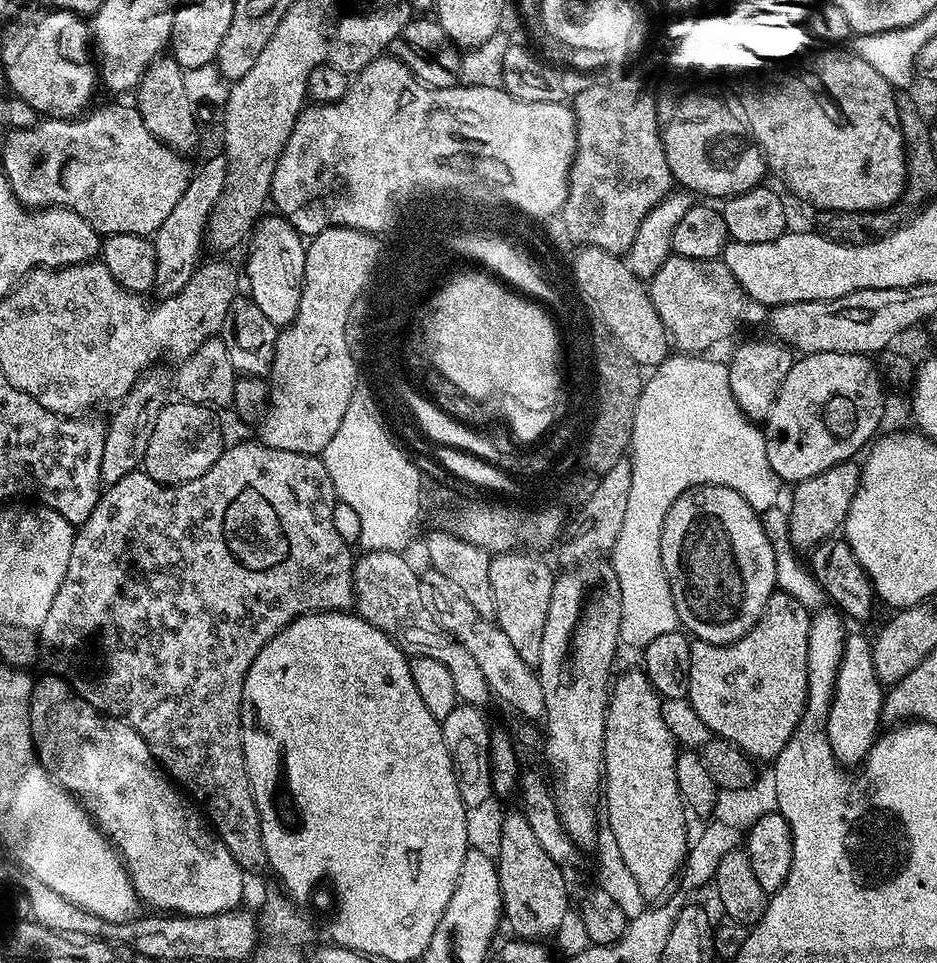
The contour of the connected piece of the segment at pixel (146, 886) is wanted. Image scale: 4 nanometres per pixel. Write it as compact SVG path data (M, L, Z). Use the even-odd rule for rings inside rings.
M47 674L41 680L37 679L32 686L32 697L28 703L28 713L30 714L30 726L32 727L32 741L36 743L36 754L44 763L44 768L51 774L57 782L65 788L66 791L72 793L80 804L92 817L92 821L96 827L108 837L108 841L115 846L119 852L124 866L128 870L128 877L132 880L132 884L136 887L141 901L145 905L148 904L149 909L159 910L164 914L179 914L182 916L209 916L210 914L218 914L219 912L230 912L237 907L236 904L244 896L244 876L245 869L238 866L238 862L234 862L234 858L230 854L230 850L226 850L226 846L220 841L219 836L210 827L209 821L202 815L201 809L173 781L167 772L158 763L152 751L148 748L148 743L142 738L142 734L138 734L138 730L134 730L122 719L115 716L109 716L99 712L94 706L90 706L77 692L72 691L72 685L67 680L55 675Z

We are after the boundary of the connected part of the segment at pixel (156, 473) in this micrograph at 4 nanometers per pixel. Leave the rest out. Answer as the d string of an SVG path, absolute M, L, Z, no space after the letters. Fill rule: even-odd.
M169 402L154 422L154 434L150 434L150 446L142 461L142 471L160 484L185 484L210 470L226 447L220 433L217 413L202 404ZM176 403L176 404L175 404Z

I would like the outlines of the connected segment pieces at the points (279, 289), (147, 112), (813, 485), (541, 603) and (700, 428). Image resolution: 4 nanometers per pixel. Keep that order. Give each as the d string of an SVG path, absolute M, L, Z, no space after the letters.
M268 214L257 220L250 233L251 244L252 249L248 252L250 299L262 310L262 314L266 314L266 318L270 318L270 322L276 324L277 329L286 328L298 314L298 302L302 298L306 266L305 237L283 216Z
M161 55L159 60L148 67L140 80L139 88L135 89L134 106L142 114L142 122L146 122L146 130L150 130L154 138L158 138L160 143L168 145L175 152L188 154L199 142L200 136L196 133L196 116L192 113L194 101L186 90L184 74L185 69L171 55Z
M855 459L843 460L830 470L822 470L791 489L792 505L787 505L788 537L793 548L812 550L825 540L833 539L843 529L854 494L858 494L861 465Z
M513 550L495 553L490 562L495 624L510 638L519 657L531 666L538 662L538 654L542 654L542 630L546 626L546 610L550 610L550 594L556 581L551 566L540 556L543 555L528 550Z
M700 354L669 355L668 359L659 364L651 375L645 379L644 389L640 391L640 397L636 403L636 413L632 423L632 443L630 445L630 459L632 461L630 499L626 502L626 518L622 518L622 530L618 534L610 553L612 569L614 574L618 574L618 590L622 590L620 639L625 645L629 644L630 647L636 648L636 650L643 650L647 644L654 642L654 638L660 637L661 634L670 634L677 631L678 628L674 598L670 594L668 579L662 570L662 550L660 549L662 546L662 522L666 522L666 514L670 510L670 506L674 506L676 499L686 490L697 488L700 484L717 484L742 494L742 498L746 498L746 502L750 502L750 506L761 514L766 510L777 507L781 503L780 488L782 489L782 482L774 474L774 470L770 468L770 458L766 458L766 442L764 441L763 431L753 421L749 420L748 415L738 406L738 402L734 402L734 394L730 390L727 363L721 362L719 364L716 360L704 359L708 358Z

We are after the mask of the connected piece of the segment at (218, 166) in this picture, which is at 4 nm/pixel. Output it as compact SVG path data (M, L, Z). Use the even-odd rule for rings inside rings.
M223 154L212 156L200 169L193 171L188 177L186 194L178 198L174 210L170 210L166 222L158 226L158 230L151 237L156 255L156 282L155 287L160 288L161 297L173 296L182 291L190 282L201 263L200 247L206 244L206 229L208 219L226 186L226 170L228 159Z

